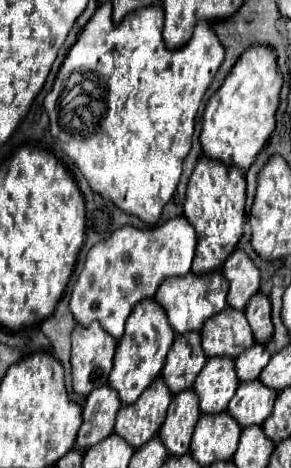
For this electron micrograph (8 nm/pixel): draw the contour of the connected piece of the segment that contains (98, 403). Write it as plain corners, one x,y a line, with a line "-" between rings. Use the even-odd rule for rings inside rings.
109,385
97,387
89,393
85,407
83,407
83,425
77,435
77,447
81,451
97,445
105,437
113,433
115,417
121,407
121,399
117,397
117,391

